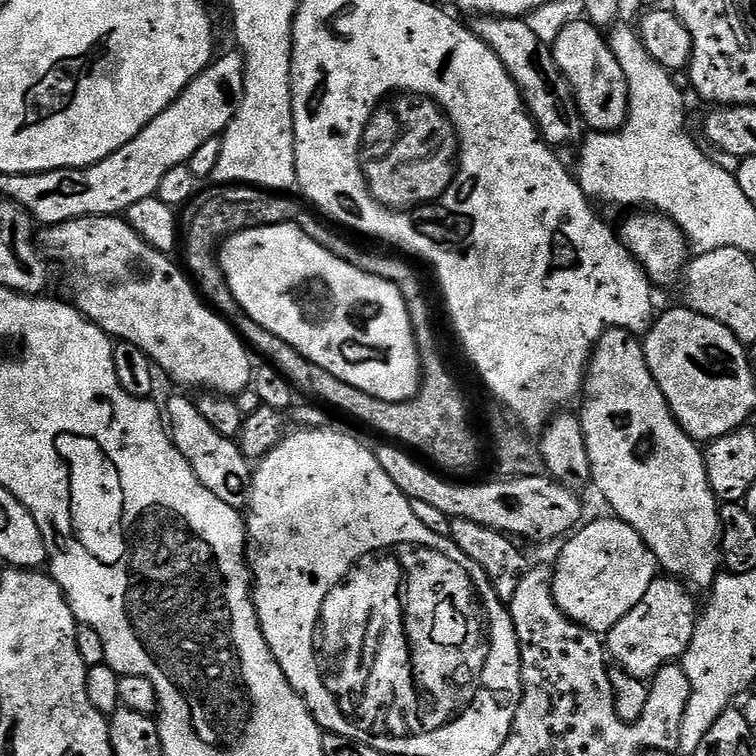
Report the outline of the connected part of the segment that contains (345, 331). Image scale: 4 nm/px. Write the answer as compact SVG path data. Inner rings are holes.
M275 224L274 226L247 228L241 232L236 232L219 245L218 263L224 272L226 288L231 299L242 306L242 310L252 319L257 329L265 328L270 335L277 336L281 340L279 341L281 345L298 350L298 354L302 354L310 362L322 366L322 370L326 370L334 378L362 390L367 396L374 397L375 400L400 404L403 400L411 400L420 389L422 375L420 351L416 349L416 336L412 332L412 323L410 322L410 314L406 310L406 302L402 298L398 286L394 286L392 282L386 282L384 278L374 278L374 274L366 274L362 270L358 270L358 266L330 254L330 250L318 246L318 242L314 242L314 238L306 235L296 224Z

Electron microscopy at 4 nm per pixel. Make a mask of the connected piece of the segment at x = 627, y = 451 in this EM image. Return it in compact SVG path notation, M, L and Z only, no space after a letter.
M610 328L602 334L602 338L596 343L596 349L592 352L592 358L588 361L588 371L584 378L584 391L582 401L584 405L578 409L578 417L581 428L584 431L586 450L589 454L589 464L592 467L591 483L600 491L600 496L613 508L615 519L626 522L646 542L646 546L654 554L657 565L664 568L669 577L683 581L684 584L691 586L693 589L704 588L711 589L716 583L718 573L722 568L722 557L720 554L720 509L714 493L708 485L708 475L704 465L704 453L701 445L692 437L685 434L680 423L676 421L676 415L670 410L658 382L652 376L650 366L644 357L644 345L639 339L635 340L631 331L622 328Z

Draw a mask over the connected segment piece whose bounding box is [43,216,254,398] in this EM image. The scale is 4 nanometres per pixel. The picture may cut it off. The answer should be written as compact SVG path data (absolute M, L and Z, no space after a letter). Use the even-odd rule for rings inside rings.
M79 216L76 220L67 220L61 224L53 224L47 229L48 232L44 236L43 247L53 252L60 260L65 260L76 273L72 276L72 292L76 295L74 299L75 308L81 312L86 319L97 324L104 333L115 338L117 341L125 344L133 344L138 346L138 350L142 350L142 354L146 354L152 359L153 365L161 373L165 372L170 379L176 384L181 384L181 389L192 390L188 388L200 388L204 392L215 392L222 396L237 397L242 392L249 391L252 382L252 365L253 357L250 355L250 349L244 343L239 332L220 315L219 311L213 310L202 299L199 292L196 291L191 279L186 275L185 269L181 267L173 257L162 254L158 250L154 250L154 246L150 246L144 241L134 229L128 225L127 219L120 216Z

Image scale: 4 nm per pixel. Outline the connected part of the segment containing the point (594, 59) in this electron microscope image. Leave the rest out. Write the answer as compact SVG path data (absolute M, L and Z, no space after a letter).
M581 18L566 25L550 47L554 62L572 90L572 99L585 125L593 133L619 131L628 120L627 82L605 33Z

